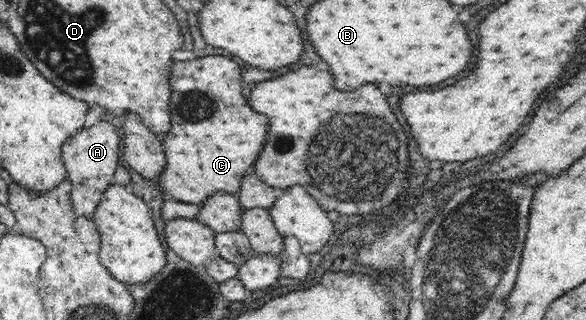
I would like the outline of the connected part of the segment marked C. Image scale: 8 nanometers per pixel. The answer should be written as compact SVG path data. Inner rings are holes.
M210 55L176 62L170 68L172 130L164 142L168 166L162 176L158 176L158 190L169 198L196 205L219 191L236 195L246 170L256 162L256 150L260 150L260 142L264 142L264 130L268 130L264 116L256 114L242 94L240 66L228 57Z

